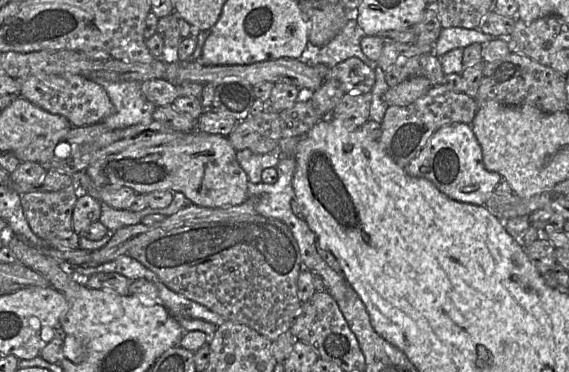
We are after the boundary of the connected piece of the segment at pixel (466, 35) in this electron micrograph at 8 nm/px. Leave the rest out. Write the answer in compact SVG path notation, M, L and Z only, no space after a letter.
M459 27L443 28L435 44L433 54L441 58L447 52L460 48L464 49L473 43L485 44L495 37L487 35L478 29L465 29Z

